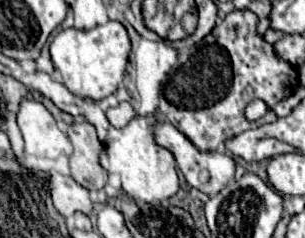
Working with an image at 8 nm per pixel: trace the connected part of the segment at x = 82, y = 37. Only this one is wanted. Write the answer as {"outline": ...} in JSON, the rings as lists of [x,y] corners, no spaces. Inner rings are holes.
{"outline":[[[109,21],[91,31],[63,29],[51,41],[51,59],[55,69],[63,77],[63,85],[81,99],[99,101],[117,91],[125,77],[127,57],[129,57],[129,35],[119,21]]]}

